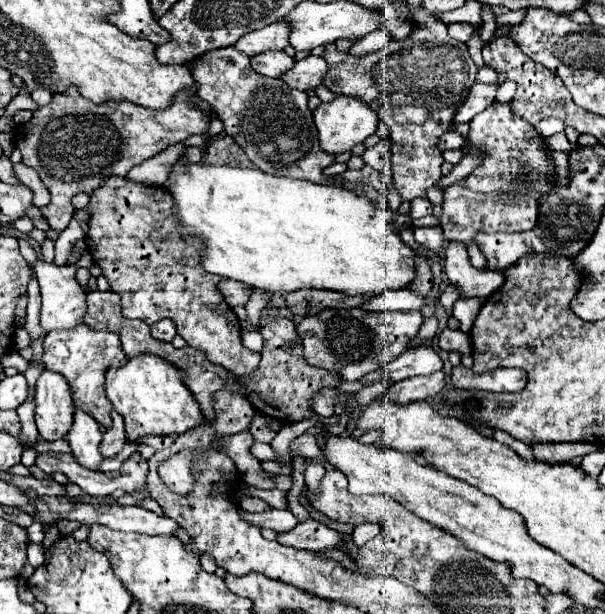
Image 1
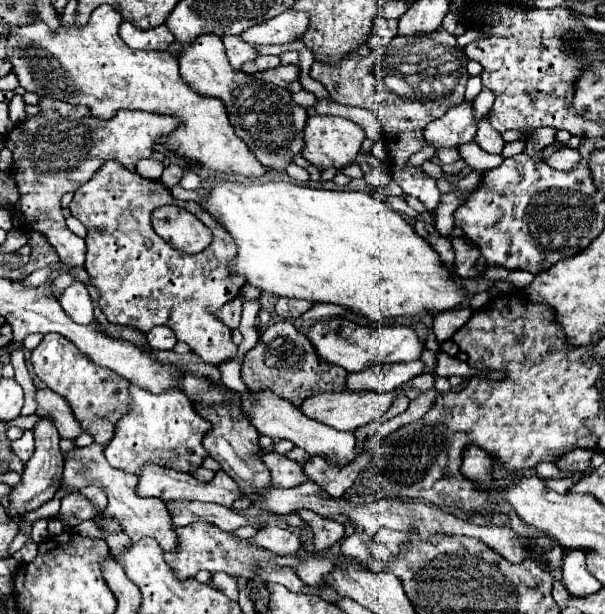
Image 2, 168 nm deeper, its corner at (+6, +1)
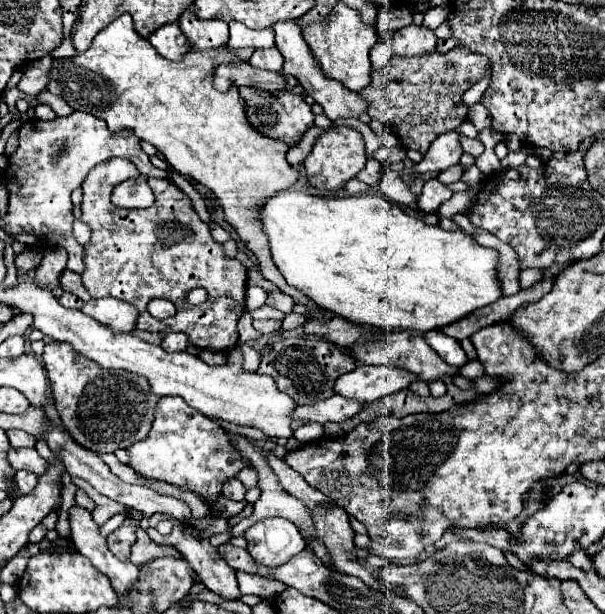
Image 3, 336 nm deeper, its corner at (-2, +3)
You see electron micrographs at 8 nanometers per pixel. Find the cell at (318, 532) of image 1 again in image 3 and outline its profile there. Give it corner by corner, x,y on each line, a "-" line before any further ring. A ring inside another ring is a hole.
278,517
258,521
246,529
244,537
248,541
248,553
262,565
284,565
284,561
306,549
306,541
296,525

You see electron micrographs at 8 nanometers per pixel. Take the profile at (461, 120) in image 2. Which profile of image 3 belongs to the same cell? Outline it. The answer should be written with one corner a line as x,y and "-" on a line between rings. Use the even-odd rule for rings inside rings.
456,131
444,133
430,145
430,149
426,151
426,155
422,157
420,163
416,163
414,167
404,167
400,171
400,179
406,185
410,185
418,175
442,173
448,167
456,165
460,161
460,155
462,155
462,147
458,141
458,133

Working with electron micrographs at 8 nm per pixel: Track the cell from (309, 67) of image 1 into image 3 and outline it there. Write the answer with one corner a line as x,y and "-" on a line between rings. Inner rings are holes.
236,61
230,65
218,65
214,73
214,87
218,91
228,91
230,87
254,87
262,91
284,89
284,79
274,71
262,71
246,61

